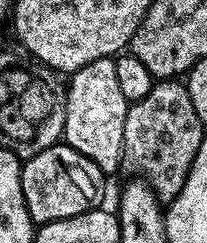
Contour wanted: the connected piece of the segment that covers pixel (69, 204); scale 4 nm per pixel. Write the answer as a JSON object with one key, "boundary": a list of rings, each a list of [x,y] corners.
{"boundary":[[[66,142],[49,146],[36,156],[24,159],[22,166],[23,193],[31,221],[36,226],[104,207],[103,195],[107,192],[108,177],[99,169],[97,162],[85,158],[85,154],[73,150]]]}

